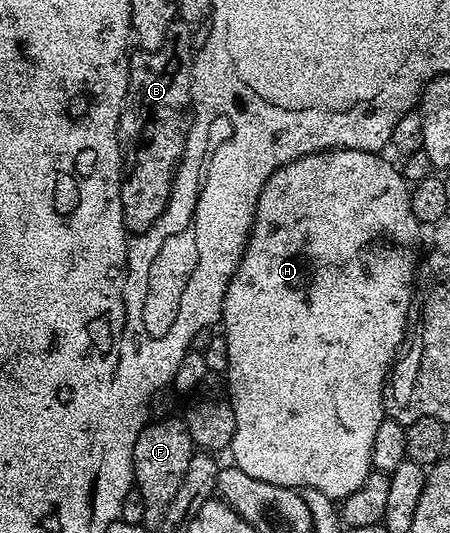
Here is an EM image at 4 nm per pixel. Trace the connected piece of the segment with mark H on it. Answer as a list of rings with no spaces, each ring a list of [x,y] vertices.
[[[330,148],[327,152],[299,156],[286,167],[277,168],[260,191],[252,234],[226,290],[222,313],[222,334],[228,347],[226,391],[236,419],[230,449],[230,455],[236,459],[233,460],[235,467],[250,474],[250,478],[270,482],[279,488],[313,488],[329,496],[333,502],[339,502],[354,494],[354,490],[358,490],[358,486],[366,482],[368,473],[373,471],[370,446],[374,442],[374,433],[378,431],[378,426],[386,419],[386,381],[405,343],[406,333],[410,328],[410,313],[414,308],[414,281],[418,271],[416,239],[422,232],[422,226],[410,210],[412,194],[409,181],[404,179],[403,171],[397,165],[395,168],[382,157],[383,155],[375,152],[363,152],[353,148]]]

